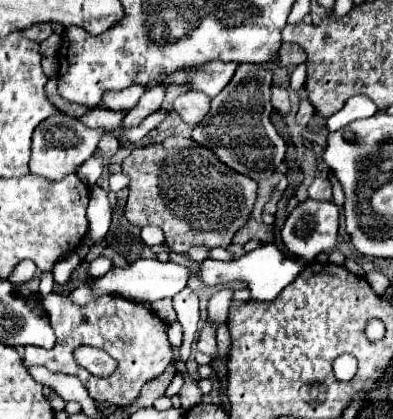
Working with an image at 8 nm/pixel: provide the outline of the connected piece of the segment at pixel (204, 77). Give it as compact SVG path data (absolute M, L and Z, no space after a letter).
M208 62L206 66L198 66L198 70L176 70L174 74L166 74L162 78L162 86L170 84L190 84L192 90L204 92L214 98L222 92L222 88L232 80L236 64L232 62Z

